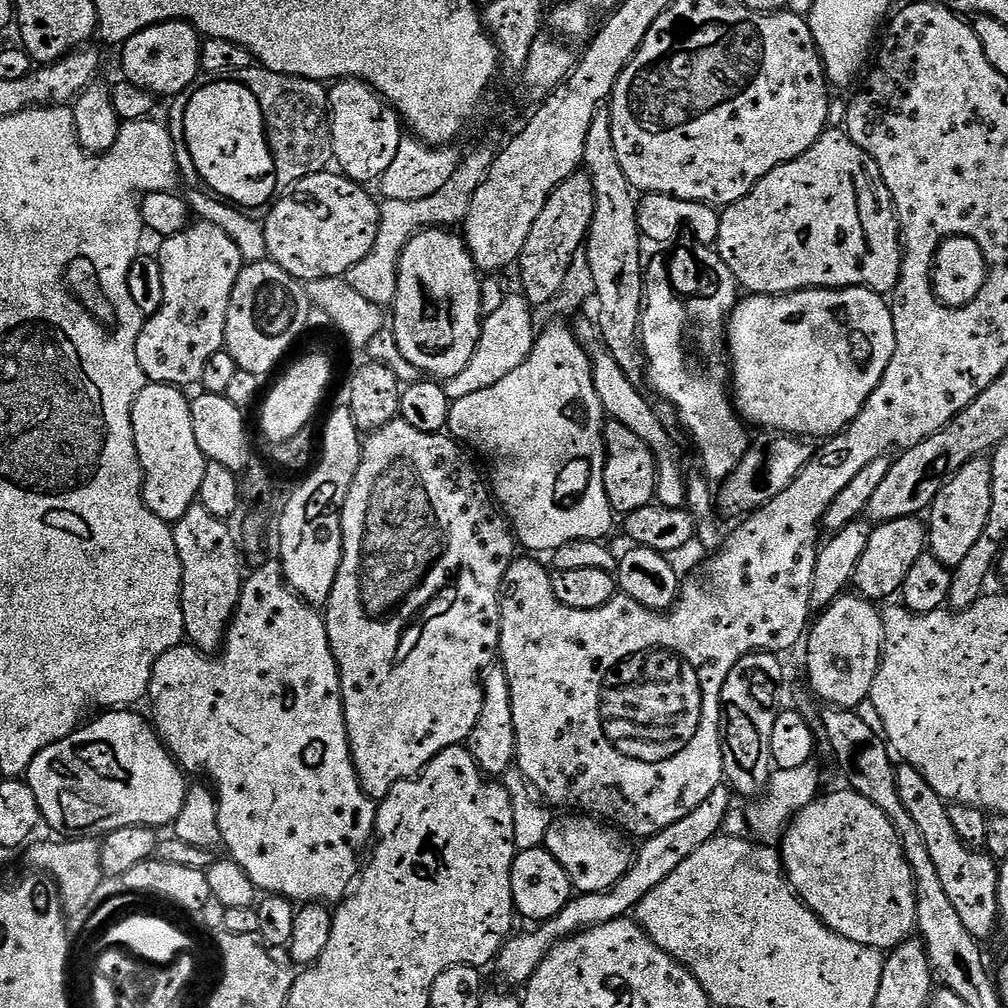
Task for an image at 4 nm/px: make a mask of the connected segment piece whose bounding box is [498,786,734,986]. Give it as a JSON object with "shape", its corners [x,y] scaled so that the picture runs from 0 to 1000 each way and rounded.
{"shape":[[[715,780],[704,784],[704,792],[700,792],[700,796],[696,796],[696,800],[685,804],[685,808],[681,808],[681,812],[669,815],[669,819],[661,819],[661,823],[657,823],[653,827],[642,830],[636,836],[639,838],[636,839],[635,846],[633,844],[630,846],[623,865],[617,871],[613,871],[613,875],[607,878],[602,885],[581,885],[568,888],[563,898],[548,913],[533,916],[529,920],[532,921],[529,925],[520,925],[517,929],[512,927],[501,933],[494,949],[497,966],[508,976],[523,977],[524,971],[532,964],[532,959],[536,957],[541,945],[547,942],[557,931],[580,921],[588,921],[591,917],[600,917],[606,913],[622,910],[635,898],[637,891],[641,891],[641,887],[645,887],[645,883],[649,879],[653,879],[665,867],[669,867],[669,863],[673,863],[673,859],[677,859],[677,855],[682,849],[688,847],[688,843],[692,843],[692,839],[715,828],[717,821],[714,820],[717,819],[718,813],[722,810],[722,801],[725,800],[726,793],[728,793],[727,787],[721,781]]]}

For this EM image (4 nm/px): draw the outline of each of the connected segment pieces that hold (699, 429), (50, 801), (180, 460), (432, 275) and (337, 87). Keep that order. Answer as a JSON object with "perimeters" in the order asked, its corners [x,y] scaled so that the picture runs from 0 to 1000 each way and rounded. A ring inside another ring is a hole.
{"perimeters":[[[[687,242],[679,244],[683,246],[668,245],[660,254],[651,254],[647,259],[642,259],[641,269],[639,270],[639,311],[635,313],[635,344],[638,346],[639,356],[641,358],[641,377],[647,380],[647,385],[659,397],[664,397],[671,404],[671,409],[675,412],[675,421],[683,428],[683,433],[687,436],[687,440],[690,443],[690,448],[694,451],[693,463],[696,465],[698,472],[706,478],[716,478],[721,472],[726,472],[728,466],[736,458],[736,454],[742,448],[744,439],[743,426],[740,424],[739,418],[735,417],[734,410],[730,407],[728,394],[724,388],[724,357],[720,352],[720,326],[722,317],[726,314],[726,310],[732,301],[732,283],[728,272],[720,264],[720,260],[716,260],[716,256],[703,243]]],[[[107,704],[96,714],[88,713],[86,717],[70,726],[65,732],[62,732],[58,736],[54,736],[50,740],[46,740],[42,745],[33,752],[26,767],[26,773],[30,784],[34,784],[34,792],[38,792],[38,804],[45,818],[49,817],[53,821],[53,826],[56,827],[87,827],[90,821],[96,821],[99,827],[106,827],[117,823],[121,819],[137,819],[144,817],[147,821],[156,823],[162,822],[162,817],[167,819],[174,818],[177,812],[177,804],[181,804],[181,796],[184,795],[184,790],[187,787],[188,778],[188,775],[183,775],[185,766],[180,759],[175,757],[175,753],[171,751],[170,746],[163,740],[163,735],[155,727],[154,721],[146,713],[143,714],[135,707],[135,704]]],[[[144,380],[143,386],[135,393],[131,404],[131,426],[133,438],[137,446],[139,464],[143,467],[143,497],[145,502],[157,514],[174,518],[188,506],[198,495],[200,486],[200,470],[204,470],[206,456],[196,442],[196,435],[192,435],[192,419],[188,394],[183,394],[178,384],[173,381]]],[[[434,224],[418,227],[409,234],[397,254],[393,270],[393,294],[389,301],[394,347],[401,352],[402,359],[410,361],[417,371],[424,371],[440,379],[451,378],[452,374],[463,370],[470,343],[474,343],[480,314],[477,308],[475,269],[459,235],[455,231],[446,230],[449,229]]],[[[334,79],[325,87],[325,114],[329,124],[329,158],[340,174],[362,185],[376,180],[391,160],[399,136],[393,108],[360,79]]]]}

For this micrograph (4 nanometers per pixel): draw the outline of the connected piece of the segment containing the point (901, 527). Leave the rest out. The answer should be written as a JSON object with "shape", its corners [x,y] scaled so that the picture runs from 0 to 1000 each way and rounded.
{"shape":[[[900,512],[884,516],[866,523],[863,538],[859,538],[859,550],[851,554],[851,562],[847,565],[844,582],[859,595],[866,597],[880,596],[894,586],[899,577],[899,569],[903,569],[903,562],[918,551],[921,529],[916,515]]]}

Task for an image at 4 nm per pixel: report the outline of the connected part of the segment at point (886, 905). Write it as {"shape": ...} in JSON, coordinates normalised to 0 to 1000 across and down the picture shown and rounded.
{"shape":[[[836,785],[811,789],[786,811],[772,838],[778,868],[794,894],[824,925],[855,938],[884,942],[911,921],[907,867],[879,808],[863,792]]]}

